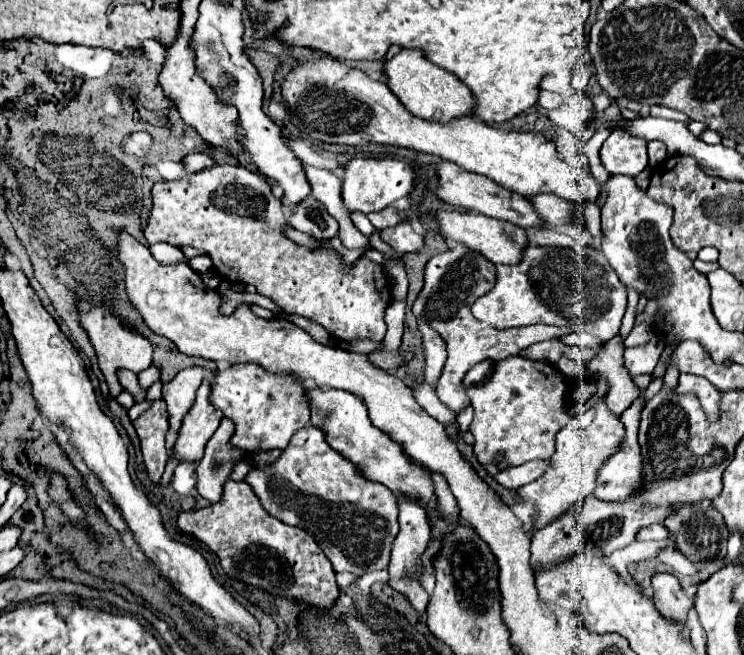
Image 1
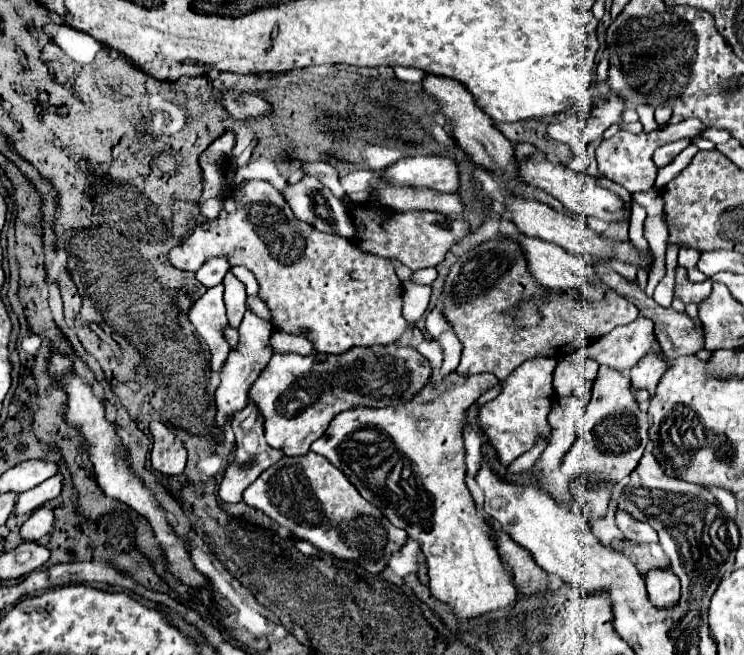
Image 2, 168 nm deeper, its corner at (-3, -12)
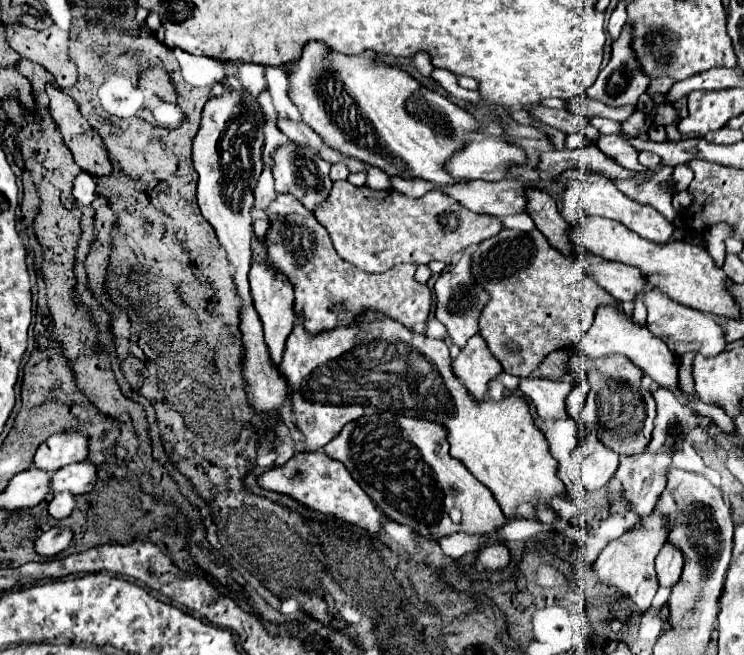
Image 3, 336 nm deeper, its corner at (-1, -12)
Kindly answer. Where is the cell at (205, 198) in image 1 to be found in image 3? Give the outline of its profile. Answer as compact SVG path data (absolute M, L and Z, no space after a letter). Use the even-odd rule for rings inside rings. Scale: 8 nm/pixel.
M277 194L269 204L267 216L273 228L267 232L269 240L269 260L277 270L283 270L295 284L295 314L305 312L309 320L309 332L319 332L321 328L351 326L353 320L365 310L385 312L417 333L425 333L427 316L431 310L431 292L427 284L415 280L417 264L397 264L389 272L373 274L355 268L353 264L339 258L329 240L327 228L323 228L317 218L289 194Z

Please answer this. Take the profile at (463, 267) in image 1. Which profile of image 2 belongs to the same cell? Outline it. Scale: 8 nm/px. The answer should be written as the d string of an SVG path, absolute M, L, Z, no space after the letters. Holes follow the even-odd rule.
M487 240L463 254L449 268L441 296L443 314L463 344L461 362L455 372L459 372L459 376L499 372L499 378L505 380L515 368L537 354L559 360L609 334L613 328L635 322L639 316L639 310L631 302L611 290L597 304L583 304L565 296L551 298L549 304L541 308L543 320L537 328L515 328L503 312L515 306L521 298L527 298L527 294L541 294L541 290L543 286L537 286L535 280L527 276L527 264L523 264L523 256L519 256L519 248L515 248L511 240Z

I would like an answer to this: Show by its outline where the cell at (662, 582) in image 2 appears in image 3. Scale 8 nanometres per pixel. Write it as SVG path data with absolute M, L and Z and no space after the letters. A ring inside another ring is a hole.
M665 544L655 560L659 586L675 586L681 578L683 564L685 564L685 556L683 556L681 548L677 548L673 544Z

